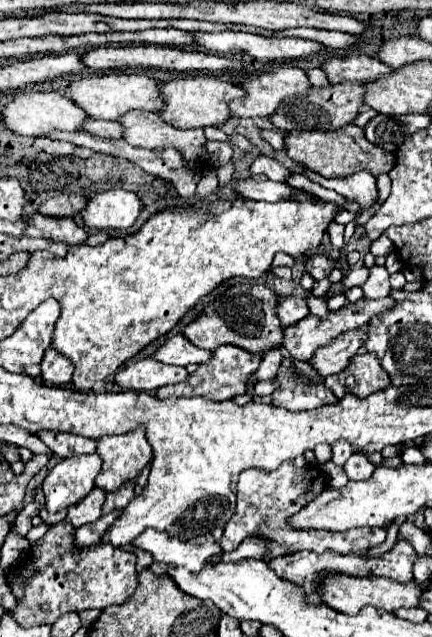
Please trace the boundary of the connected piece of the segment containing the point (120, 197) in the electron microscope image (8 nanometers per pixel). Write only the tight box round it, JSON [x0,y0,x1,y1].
[80,189,142,229]

